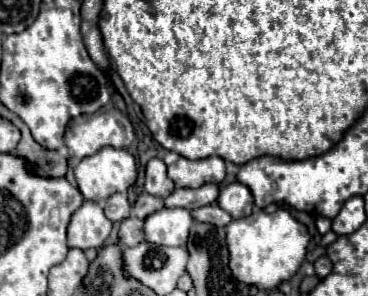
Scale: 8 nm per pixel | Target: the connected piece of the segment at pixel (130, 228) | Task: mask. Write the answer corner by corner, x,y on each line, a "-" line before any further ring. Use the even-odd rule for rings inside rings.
129,216
121,222
119,228
119,242
123,246
137,246
139,242
145,240
145,232
143,232
143,220

